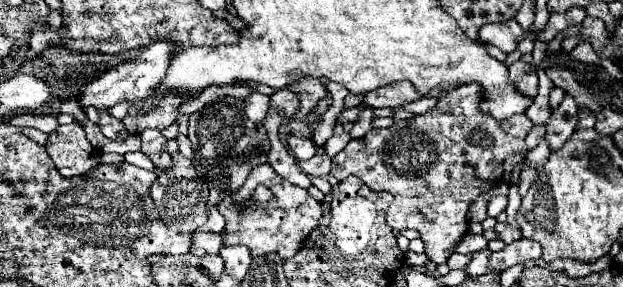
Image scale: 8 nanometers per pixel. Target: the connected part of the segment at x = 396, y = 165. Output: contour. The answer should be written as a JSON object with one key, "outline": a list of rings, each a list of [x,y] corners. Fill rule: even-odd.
{"outline":[[[477,83],[461,85],[451,93],[443,93],[433,111],[415,115],[405,121],[395,121],[387,129],[371,129],[361,139],[351,139],[343,151],[333,157],[331,175],[343,181],[349,175],[359,177],[371,191],[387,191],[395,199],[387,209],[387,225],[393,229],[415,229],[419,231],[425,253],[433,263],[445,263],[455,247],[455,243],[467,233],[469,227],[469,207],[471,203],[493,189],[501,181],[503,161],[509,153],[519,153],[525,149],[525,137],[533,129],[527,113],[511,115],[509,119],[495,119],[481,111],[483,89]]]}

